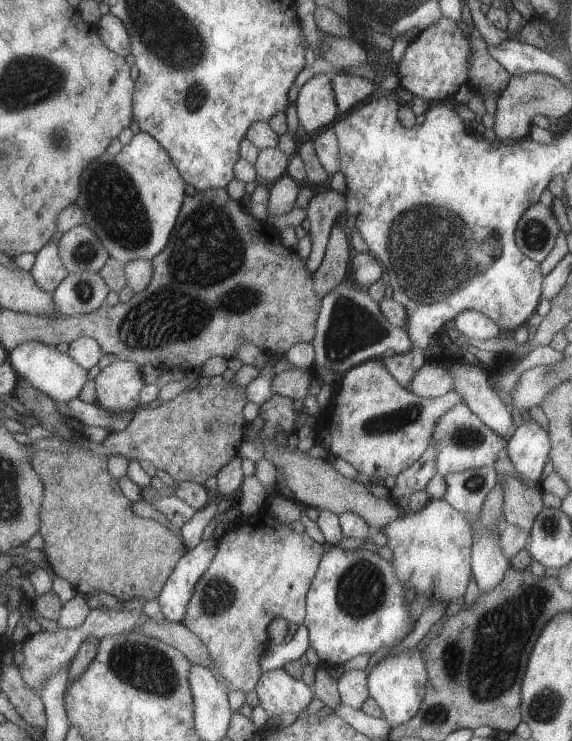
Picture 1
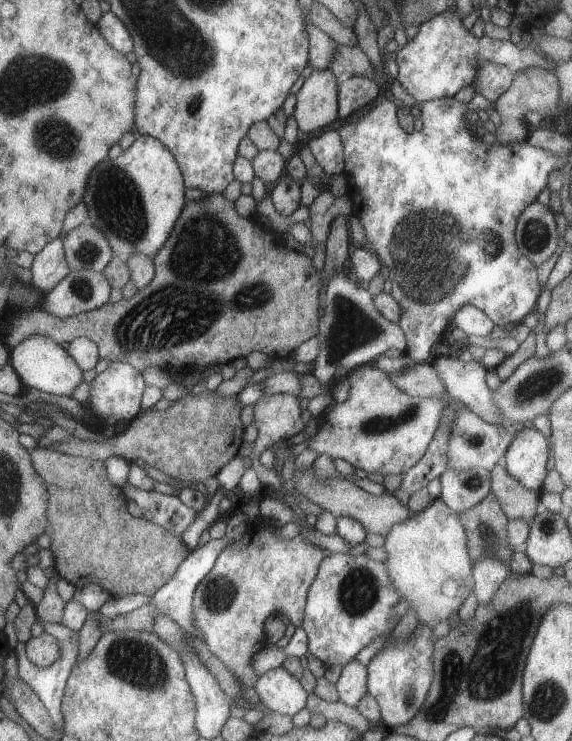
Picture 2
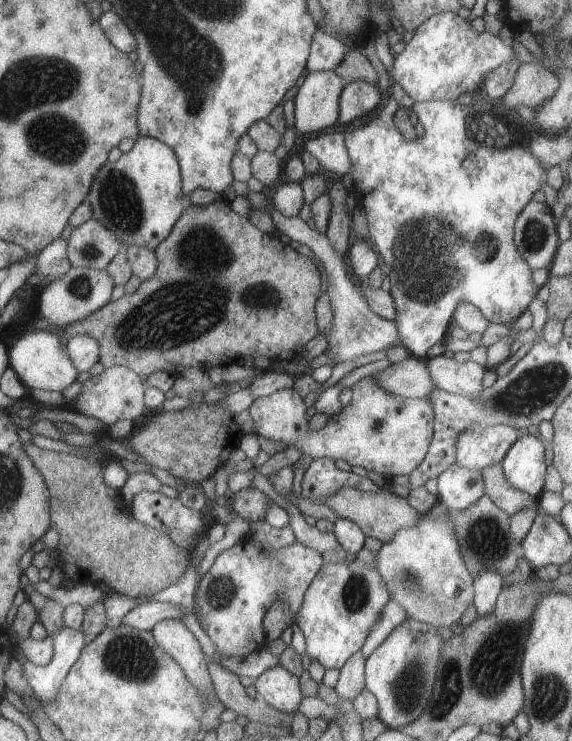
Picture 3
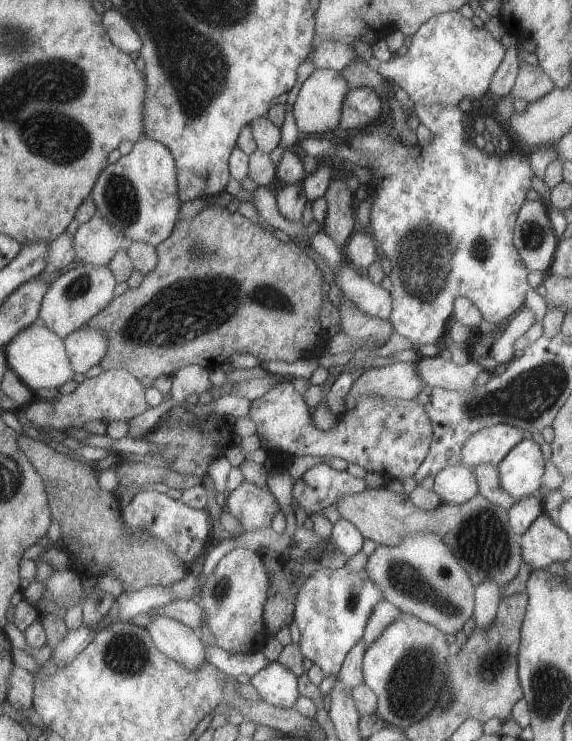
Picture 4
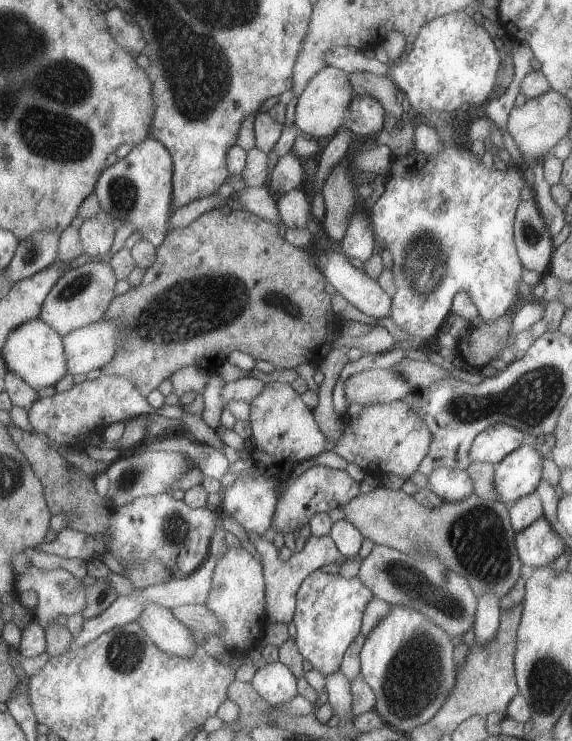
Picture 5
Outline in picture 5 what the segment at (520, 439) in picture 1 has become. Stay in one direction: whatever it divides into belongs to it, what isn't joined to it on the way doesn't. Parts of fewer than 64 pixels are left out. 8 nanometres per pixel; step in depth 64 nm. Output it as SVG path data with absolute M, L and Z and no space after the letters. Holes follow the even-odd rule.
M527 440L518 450L495 465L492 484L500 501L510 506L518 499L532 494L543 479L543 459L539 447L532 440Z

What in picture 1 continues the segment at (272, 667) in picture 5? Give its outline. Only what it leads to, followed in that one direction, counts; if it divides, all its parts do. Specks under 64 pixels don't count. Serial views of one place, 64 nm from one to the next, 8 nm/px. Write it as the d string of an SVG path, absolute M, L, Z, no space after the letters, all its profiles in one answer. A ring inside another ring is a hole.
M283 668L263 672L255 688L259 705L277 721L284 712L299 715L304 711L315 697L312 690L313 687L302 679L292 678Z

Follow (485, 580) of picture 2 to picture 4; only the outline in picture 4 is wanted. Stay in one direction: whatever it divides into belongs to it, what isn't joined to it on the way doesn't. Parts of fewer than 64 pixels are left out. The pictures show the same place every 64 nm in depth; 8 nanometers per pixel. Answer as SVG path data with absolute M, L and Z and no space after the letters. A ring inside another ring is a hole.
M483 582L475 588L475 611L474 618L476 629L486 630L492 626L492 622L498 616L500 604L500 588L496 582Z

